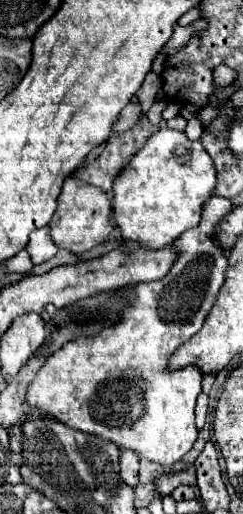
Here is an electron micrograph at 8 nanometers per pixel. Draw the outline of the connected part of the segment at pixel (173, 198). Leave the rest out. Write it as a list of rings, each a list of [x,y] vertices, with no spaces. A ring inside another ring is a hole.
[[[160,121],[160,129],[144,143],[144,147],[132,155],[126,163],[120,177],[114,183],[114,203],[112,213],[114,221],[122,231],[126,241],[134,241],[144,249],[162,249],[178,239],[184,231],[196,227],[200,223],[202,203],[214,193],[216,187],[216,171],[210,155],[204,151],[202,141],[190,141],[182,131],[172,131],[164,121]]]

